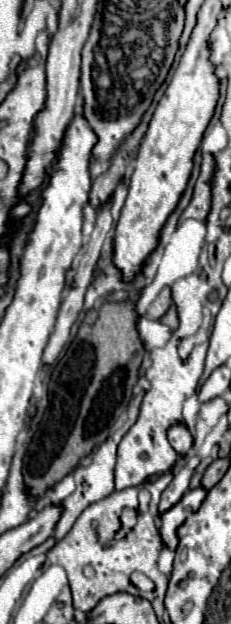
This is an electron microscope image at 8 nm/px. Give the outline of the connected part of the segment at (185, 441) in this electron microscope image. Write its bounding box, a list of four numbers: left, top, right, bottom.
[168,423,194,457]

